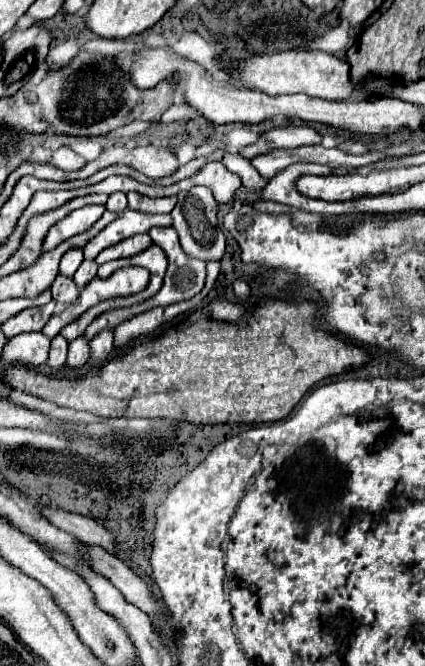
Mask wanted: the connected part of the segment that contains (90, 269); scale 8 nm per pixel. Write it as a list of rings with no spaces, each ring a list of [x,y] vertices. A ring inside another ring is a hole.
[[[83,260],[81,266],[79,266],[79,270],[75,272],[73,280],[75,280],[75,284],[79,288],[83,288],[91,278],[95,278],[95,274],[97,274],[97,262],[95,260]]]

